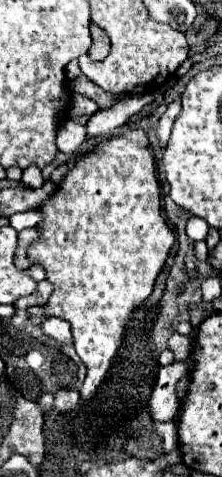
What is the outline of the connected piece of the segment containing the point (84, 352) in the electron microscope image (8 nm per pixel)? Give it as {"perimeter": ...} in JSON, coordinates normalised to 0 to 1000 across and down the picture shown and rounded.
{"perimeter":[[[577,273],[550,285],[459,294],[441,314],[387,323],[306,361],[261,398],[180,432],[198,440],[198,465],[171,474],[180,499],[135,516],[135,541],[153,553],[207,562],[207,583],[243,595],[243,612],[207,642],[153,642],[126,646],[126,654],[153,679],[180,679],[207,662],[252,662],[315,679],[342,738],[396,771],[387,797],[351,818],[369,839],[423,830],[523,742],[523,730],[541,730],[559,683],[577,679],[595,650],[613,650],[613,642],[685,616],[694,587],[739,562],[757,528],[793,507],[784,482],[730,453],[721,403],[658,277]]]}

